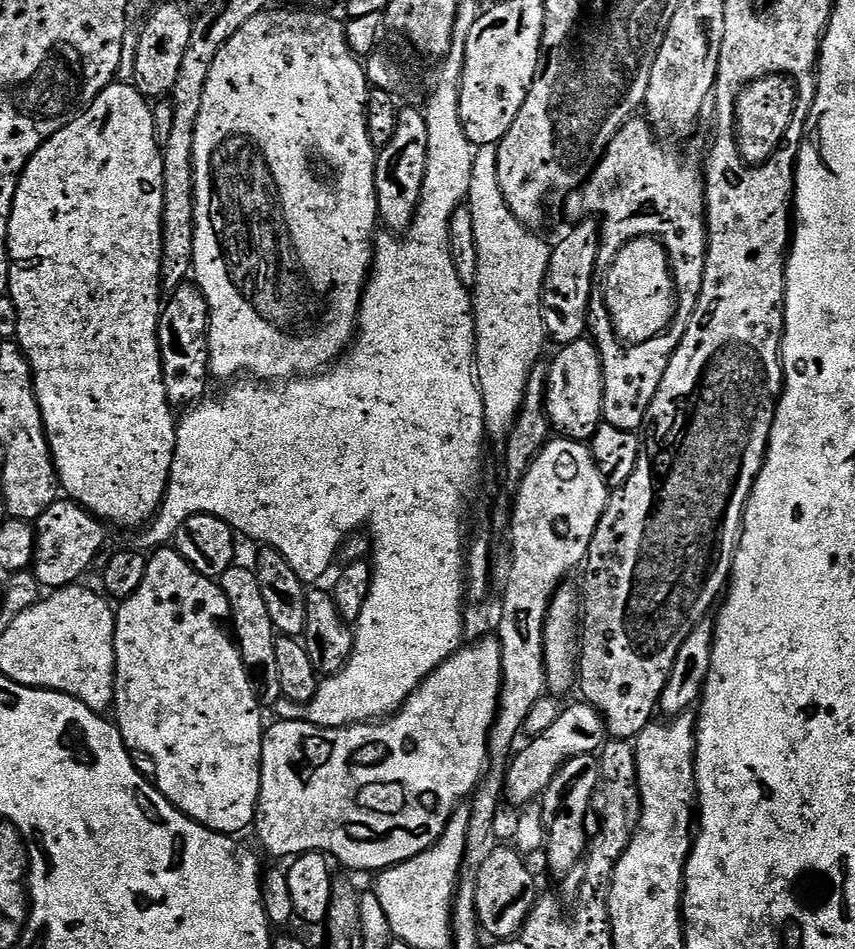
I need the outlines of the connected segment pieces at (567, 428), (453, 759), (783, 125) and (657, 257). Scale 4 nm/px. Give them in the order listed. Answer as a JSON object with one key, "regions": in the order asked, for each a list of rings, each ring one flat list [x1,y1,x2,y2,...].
{"regions":[[[583,338,563,345,560,353,547,365,548,384,544,387,544,406,548,409,548,422,565,440,591,441,604,419,602,398,602,358,596,344]],[[485,638,479,642,473,643,471,646,462,646,454,653,446,662,442,662,442,666,438,666,424,681,416,687,415,690,408,695,408,701,402,705,399,710,387,717,381,718,375,722,365,722,363,724,348,724,345,728,320,728,316,724,310,724,307,720,301,718,299,720,281,720,275,721,276,725,269,727,264,733,264,762,260,770,260,804,262,805,262,820,264,816,264,848,272,856,288,856,287,858,295,858,304,852,323,852,327,854,337,865,345,864,348,868,353,868,356,872,372,872,371,874,379,874,386,868,392,868,395,864,406,862,410,858,414,858,418,854,422,854,434,842,438,842,438,838,446,830,446,822,452,817,452,812,457,806,467,801,479,786,481,779,488,766,488,735,492,729,492,723,496,717,496,701,500,698,500,683,502,682,502,650,500,649,499,639]],[[769,73,741,88,736,99,737,148,748,164,753,167,764,164,779,151,794,118,796,96,798,100,797,83,781,73]],[[640,237,638,239,631,240,626,246,619,251,615,256,614,263,610,264,607,269,606,284,602,289,602,295,605,301,605,311,612,320,612,326,616,332,616,335,620,337,627,344,641,344,642,342,649,341,650,338,654,338,658,333,667,331,668,326,672,323,673,314,676,311,676,289,672,280,672,272,668,262,668,253,666,252,663,244,655,237]]]}

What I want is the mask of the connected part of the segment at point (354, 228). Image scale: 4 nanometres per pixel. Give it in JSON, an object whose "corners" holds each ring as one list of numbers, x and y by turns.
{"corners":[[269,7,263,12,254,14,222,50,218,50,218,58,214,58,214,66,210,66,210,78,206,78,206,94,202,94,202,110,198,114,198,126,194,130,194,178,196,179,196,197,194,198,194,258,192,259,192,276,194,283,200,287,206,302,210,306,210,326,208,327,208,363,213,377,224,382,232,382,247,374,260,382,287,382,301,376,319,374,329,366,336,363,353,343,358,331,360,319,360,299,364,293,364,286,368,282,368,274,372,271,374,259,374,241,378,235,378,198,376,197,376,154,378,149,370,142,370,134,366,126,366,114,368,113,368,94,370,85,365,65,361,57,357,56,347,44,347,30,345,21,335,20,327,11,313,10,309,7,297,7,296,12,288,8]]}

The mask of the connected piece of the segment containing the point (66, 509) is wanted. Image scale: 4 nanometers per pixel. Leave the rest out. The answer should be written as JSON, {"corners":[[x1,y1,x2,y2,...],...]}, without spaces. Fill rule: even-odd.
{"corners":[[67,498,54,501,35,521,34,527,36,549,30,571,44,590,69,588,77,583,80,575,95,562,96,555,104,548,104,521,97,520,81,504]]}

